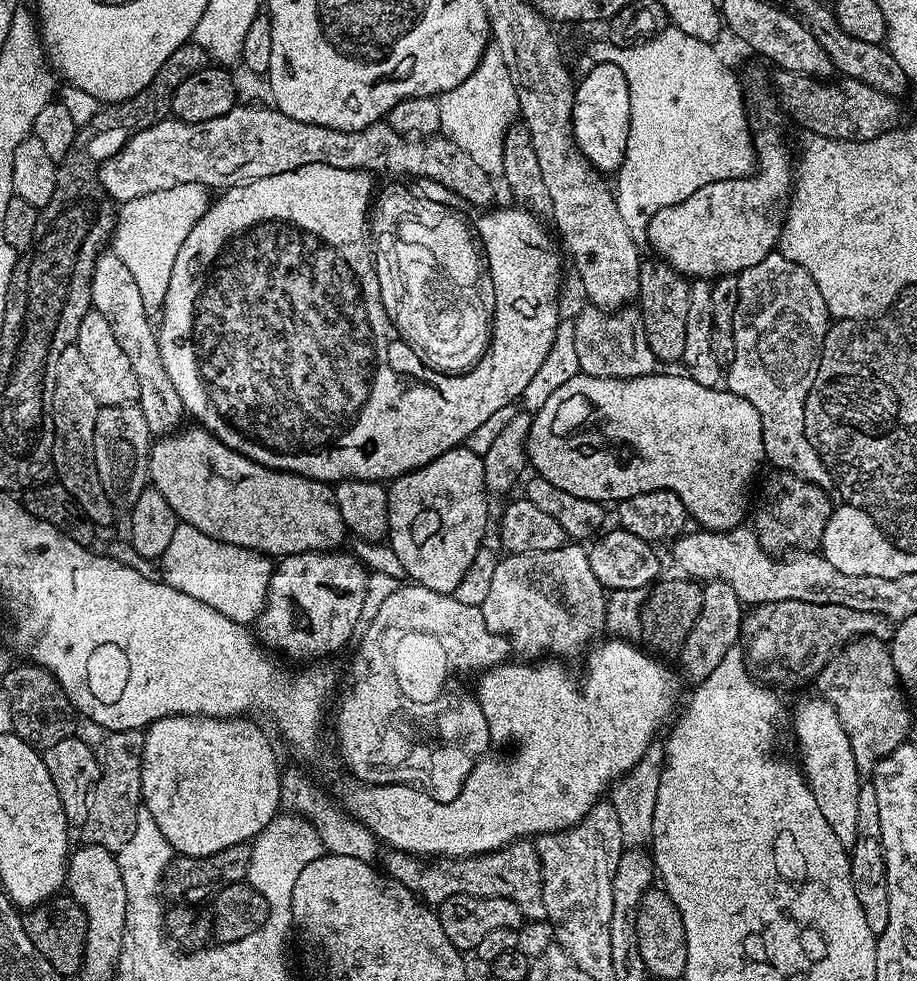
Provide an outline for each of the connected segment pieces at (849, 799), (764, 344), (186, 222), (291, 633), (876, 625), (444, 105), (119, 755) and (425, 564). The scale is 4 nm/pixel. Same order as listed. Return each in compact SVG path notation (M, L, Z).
M815 698L804 700L792 716L792 728L796 731L796 744L800 747L800 760L804 778L808 782L822 818L826 818L834 838L851 850L858 832L858 798L862 787L862 774L854 762L854 750L850 750L850 738L828 700Z
M774 250L769 256L762 258L762 262L758 262L758 266L750 266L745 272L739 273L738 310L734 310L734 358L726 366L727 391L734 393L736 396L746 398L746 402L750 402L750 406L754 406L754 410L758 410L758 414L762 418L762 442L764 443L764 455L767 463L769 465L772 463L774 466L773 469L793 472L796 476L801 476L804 480L809 480L811 484L821 486L829 483L830 473L824 467L823 462L820 460L820 455L816 453L814 446L810 442L810 438L806 434L804 407L806 406L806 398L810 394L810 386L814 386L814 378L818 374L820 355L824 349L824 339L826 338L829 327L830 317L826 302L822 298L822 290L818 290L814 278L806 270L802 270L802 266L790 262L790 258L783 256L779 250Z
M176 184L170 190L151 192L119 205L110 248L122 260L122 266L130 270L134 282L138 282L142 306L146 306L150 314L163 309L170 274L174 270L174 258L178 258L178 250L182 250L182 242L186 242L186 234L190 234L190 230L194 230L196 223L206 214L209 203L210 192L204 185Z
M344 551L299 552L293 556L283 557L273 567L268 603L264 605L254 625L255 635L265 649L273 653L281 652L292 660L300 660L296 662L320 662L328 658L331 652L347 646L352 631L354 636L361 623L360 615L363 614L364 603L368 600L370 572L361 561L360 565L350 553Z
M770 602L769 604L757 604L755 606L749 607L747 609L746 615L743 617L743 627L746 629L747 635L750 634L752 637L749 638L748 644L746 643L746 656L749 661L752 660L772 660L768 664L768 676L772 680L785 680L786 683L792 684L795 682L795 680L808 680L811 681L813 678L820 675L820 671L822 671L823 668L828 664L828 661L832 659L834 653L843 648L845 644L849 644L852 640L857 639L862 636L875 636L876 639L882 640L885 642L891 641L892 634L894 631L894 624L893 621L889 620L887 616L879 616L877 612L856 612L853 610L850 606L838 606L837 604L811 604L810 602Z
M495 50L485 51L474 74L470 74L466 82L458 82L454 90L443 93L439 101L440 132L452 143L462 146L488 176L499 177L504 170L504 135L520 115L516 87L502 54Z
M141 729L108 732L105 740L95 745L96 760L100 764L100 773L94 790L90 794L88 820L82 826L88 831L87 839L94 844L101 844L111 852L119 852L136 829L136 819L142 807L140 791L142 790L142 750L144 749L144 732Z
M457 446L444 452L438 458L434 458L428 464L423 464L420 468L414 468L411 472L405 472L402 476L397 476L387 485L388 489L388 535L387 543L394 550L394 554L398 554L398 562L402 562L405 573L415 583L421 584L423 588L429 588L435 592L443 592L445 594L455 593L456 587L462 582L462 578L466 575L466 570L470 570L470 564L474 561L474 556L478 554L478 550L485 543L484 531L488 528L488 498L490 492L484 484L484 457L471 452L466 446Z

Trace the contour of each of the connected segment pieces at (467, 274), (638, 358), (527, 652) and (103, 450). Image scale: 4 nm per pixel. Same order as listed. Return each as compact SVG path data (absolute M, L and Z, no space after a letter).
M388 184L384 189L377 191L374 196L374 203L370 208L370 240L376 243L376 257L374 263L378 276L378 286L380 287L380 298L382 306L390 322L396 327L396 333L401 340L405 340L414 354L423 364L433 368L435 372L449 372L450 370L463 370L467 364L474 360L483 358L480 348L487 348L484 345L484 315L489 312L486 307L486 300L480 297L480 288L476 283L482 280L482 252L474 239L473 233L447 208L444 204L439 204L436 200L427 200L424 196L415 196L408 188L403 188L400 184Z
M587 306L574 322L575 351L581 375L625 380L630 377L651 376L657 371L658 361L650 344L646 342L644 324L637 309L628 306L608 311Z
M569 542L558 550L514 552L497 559L490 591L479 609L482 618L486 618L486 626L494 634L506 637L511 651L520 655L517 657L565 658L583 653L597 639L595 636L605 631L607 605L606 590L594 578L594 570L590 570L588 548L580 542Z
M135 403L101 407L94 422L94 454L102 490L108 495L113 509L130 510L144 489L149 487L148 459L152 453L154 437L146 426L146 418Z

